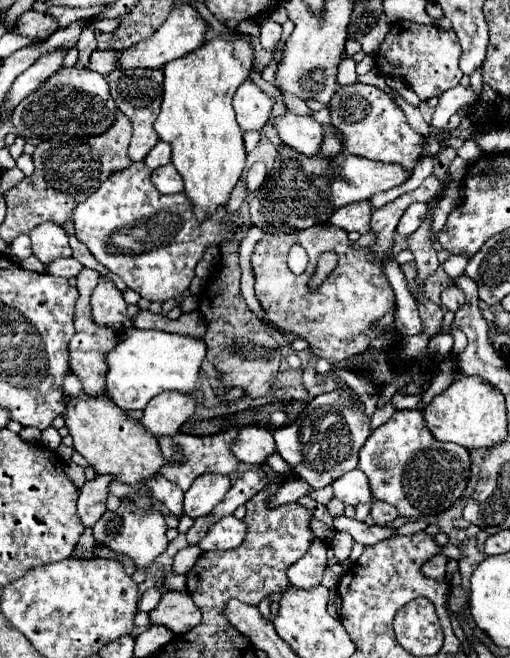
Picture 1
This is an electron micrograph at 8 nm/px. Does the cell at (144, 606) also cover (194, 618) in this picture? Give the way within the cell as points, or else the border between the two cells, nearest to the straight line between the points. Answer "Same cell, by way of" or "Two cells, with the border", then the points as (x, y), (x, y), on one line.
Two cells, with the border (149, 613), (159, 603), (163, 590)

